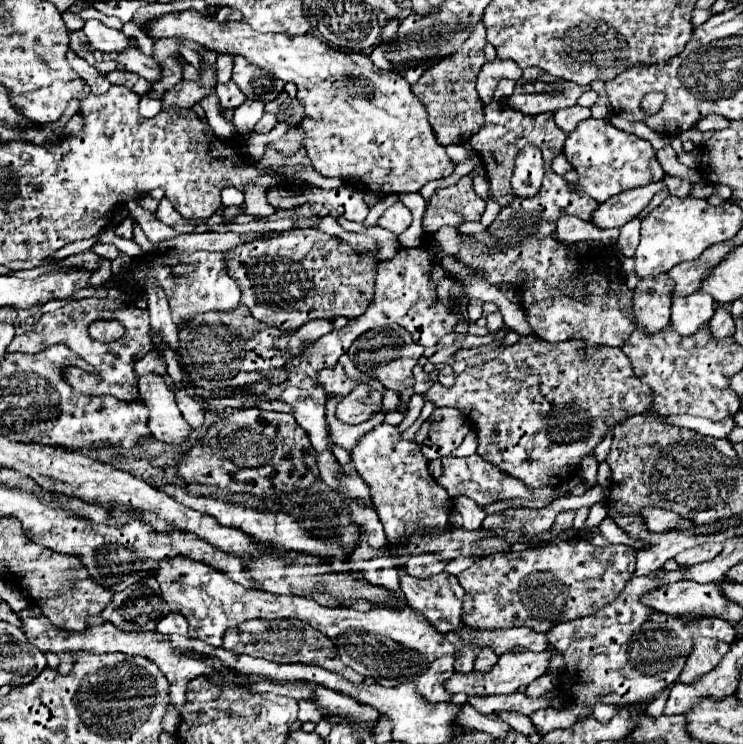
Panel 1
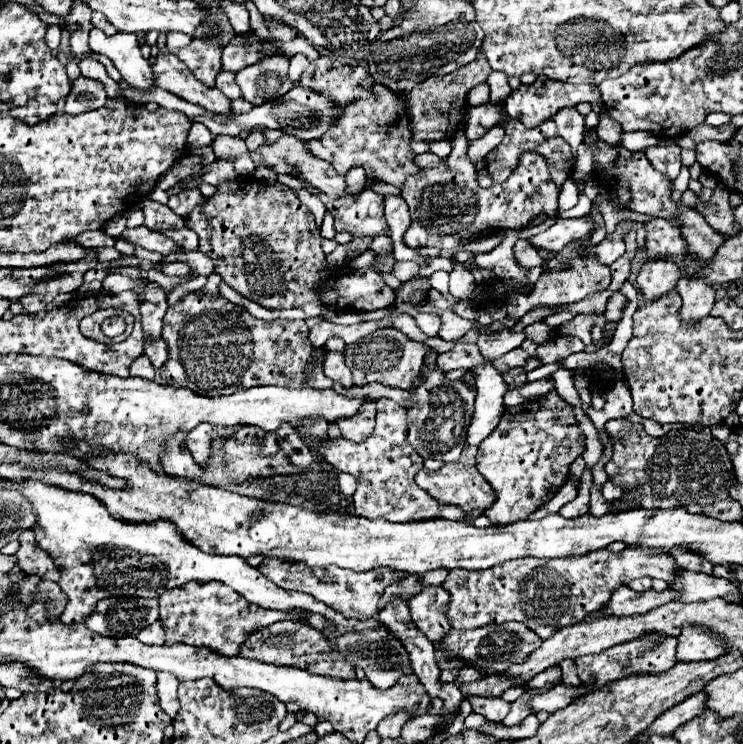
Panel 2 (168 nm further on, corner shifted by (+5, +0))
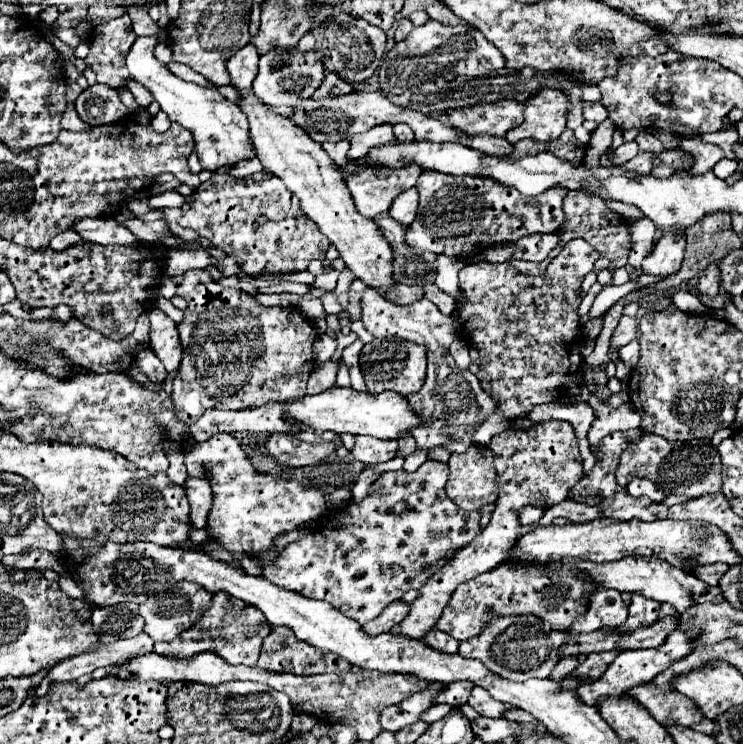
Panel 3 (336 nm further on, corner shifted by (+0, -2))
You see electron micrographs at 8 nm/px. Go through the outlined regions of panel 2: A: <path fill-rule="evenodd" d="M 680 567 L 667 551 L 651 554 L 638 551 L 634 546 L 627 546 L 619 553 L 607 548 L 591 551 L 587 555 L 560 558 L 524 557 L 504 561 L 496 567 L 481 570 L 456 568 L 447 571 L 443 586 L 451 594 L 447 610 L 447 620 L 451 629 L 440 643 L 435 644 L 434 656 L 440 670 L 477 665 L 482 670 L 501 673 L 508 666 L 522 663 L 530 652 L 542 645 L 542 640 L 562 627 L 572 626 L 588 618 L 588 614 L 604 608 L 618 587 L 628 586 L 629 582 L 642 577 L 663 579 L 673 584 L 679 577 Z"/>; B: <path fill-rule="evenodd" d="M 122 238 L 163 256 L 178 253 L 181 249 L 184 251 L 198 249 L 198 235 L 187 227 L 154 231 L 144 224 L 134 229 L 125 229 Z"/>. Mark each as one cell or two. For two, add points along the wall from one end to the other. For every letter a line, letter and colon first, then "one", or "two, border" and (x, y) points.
A: two, border (451, 628), (477, 628), (484, 625), (517, 621), (522, 622), (541, 640)
B: two, border (159, 232), (166, 234), (182, 248)

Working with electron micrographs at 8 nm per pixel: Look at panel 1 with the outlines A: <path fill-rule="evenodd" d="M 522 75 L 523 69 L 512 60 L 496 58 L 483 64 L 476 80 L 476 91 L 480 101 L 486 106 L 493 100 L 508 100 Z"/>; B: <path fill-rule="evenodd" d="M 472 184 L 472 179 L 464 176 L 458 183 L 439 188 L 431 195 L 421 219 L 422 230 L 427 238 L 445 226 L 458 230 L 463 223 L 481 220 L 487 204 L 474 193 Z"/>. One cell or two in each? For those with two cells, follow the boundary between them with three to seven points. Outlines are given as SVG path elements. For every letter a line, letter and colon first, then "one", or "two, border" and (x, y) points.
A: two, border (516, 80), (510, 78), (502, 79), (495, 88), (493, 99)
B: one

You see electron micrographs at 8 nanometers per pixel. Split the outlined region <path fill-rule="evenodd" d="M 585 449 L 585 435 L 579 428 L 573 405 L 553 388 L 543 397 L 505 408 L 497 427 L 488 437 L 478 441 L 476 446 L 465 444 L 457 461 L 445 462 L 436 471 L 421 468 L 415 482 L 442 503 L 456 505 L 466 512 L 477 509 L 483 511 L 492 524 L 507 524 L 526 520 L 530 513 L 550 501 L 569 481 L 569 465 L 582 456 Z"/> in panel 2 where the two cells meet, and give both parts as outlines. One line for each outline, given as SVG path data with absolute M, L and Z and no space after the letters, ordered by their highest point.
M557 388L551 389L547 395L529 400L525 404L507 407L495 430L477 443L476 466L487 479L493 491L495 502L487 508L484 514L491 519L492 524L507 524L526 518L539 507L542 507L561 490L570 477L571 465L585 452L585 435L579 428L579 423L574 415L574 407L563 399Z
M464 445L461 456L457 461L445 462L445 465L436 471L421 468L415 476L415 482L421 489L428 491L439 501L461 507L463 511L477 509L485 512L495 502L495 491L491 484L479 473L476 466L478 446Z

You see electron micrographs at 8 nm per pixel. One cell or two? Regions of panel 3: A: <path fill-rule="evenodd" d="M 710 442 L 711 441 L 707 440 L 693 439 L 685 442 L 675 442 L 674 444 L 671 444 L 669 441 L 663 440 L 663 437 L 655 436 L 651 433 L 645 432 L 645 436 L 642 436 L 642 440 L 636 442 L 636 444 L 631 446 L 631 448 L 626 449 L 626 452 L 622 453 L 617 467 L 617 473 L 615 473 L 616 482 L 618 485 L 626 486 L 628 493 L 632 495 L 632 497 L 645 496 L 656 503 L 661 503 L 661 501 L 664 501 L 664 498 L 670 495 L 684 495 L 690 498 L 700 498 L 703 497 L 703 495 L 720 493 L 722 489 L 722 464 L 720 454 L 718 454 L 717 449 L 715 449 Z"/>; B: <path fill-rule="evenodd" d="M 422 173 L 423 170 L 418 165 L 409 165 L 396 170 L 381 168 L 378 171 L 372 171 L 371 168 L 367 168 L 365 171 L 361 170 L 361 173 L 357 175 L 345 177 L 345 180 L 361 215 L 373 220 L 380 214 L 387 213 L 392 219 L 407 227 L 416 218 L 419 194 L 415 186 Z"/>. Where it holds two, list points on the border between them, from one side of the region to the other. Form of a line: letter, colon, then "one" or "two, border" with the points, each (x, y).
A: two, border (626, 486), (635, 476), (640, 476), (654, 481), (667, 495)
B: two, border (414, 187), (410, 186), (404, 190), (391, 203), (388, 209), (389, 213)

